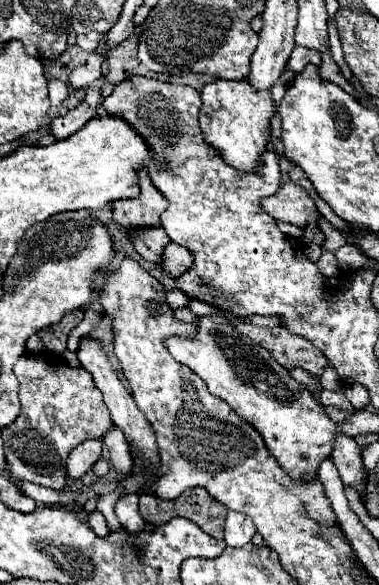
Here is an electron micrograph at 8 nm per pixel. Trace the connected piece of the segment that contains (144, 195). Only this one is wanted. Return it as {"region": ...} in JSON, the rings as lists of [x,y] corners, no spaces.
{"region":[[[141,172],[141,196],[133,200],[113,202],[113,220],[129,236],[137,228],[161,226],[161,214],[167,210],[169,200],[153,188],[147,172]]]}

